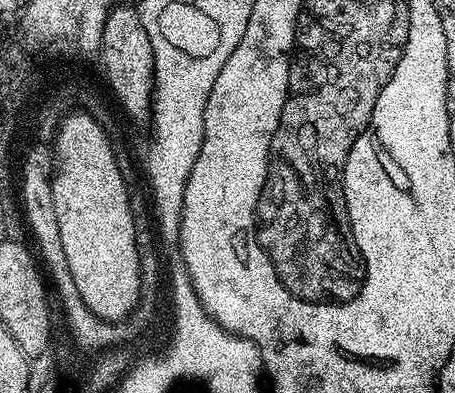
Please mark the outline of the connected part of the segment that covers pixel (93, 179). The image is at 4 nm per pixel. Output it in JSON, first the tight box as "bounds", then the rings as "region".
{"bounds":[50,111,141,322],"region":[[[85,111],[71,112],[63,116],[56,134],[58,138],[52,144],[56,164],[54,177],[50,182],[56,223],[60,223],[60,244],[64,247],[64,255],[68,255],[68,271],[72,271],[72,279],[76,282],[76,291],[80,291],[80,299],[84,299],[84,303],[97,317],[112,322],[125,321],[136,308],[141,295],[136,227],[129,203],[131,190],[127,189],[124,179],[121,178],[109,135],[102,130],[96,118]]]}

